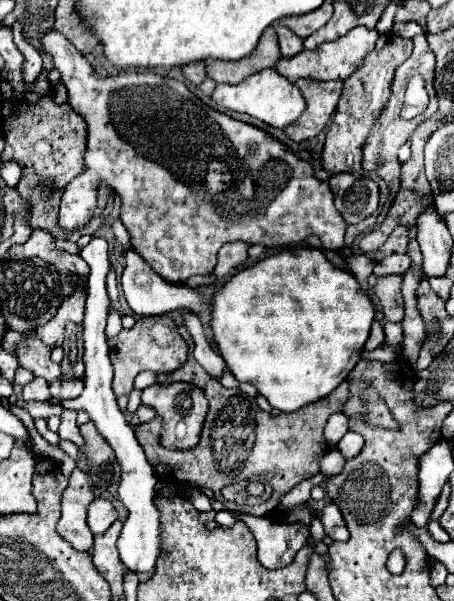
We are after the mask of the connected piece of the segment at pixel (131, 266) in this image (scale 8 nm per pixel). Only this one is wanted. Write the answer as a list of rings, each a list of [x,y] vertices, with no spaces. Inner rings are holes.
[[[134,249],[126,251],[126,269],[122,273],[120,283],[122,283],[122,291],[124,291],[124,297],[130,305],[130,309],[138,317],[164,315],[164,313],[182,309],[184,305],[186,305],[186,309],[190,309],[194,313],[200,313],[204,309],[204,295],[200,293],[200,289],[194,289],[194,287],[188,287],[188,285],[172,285],[168,281],[162,281],[162,277],[156,275],[150,269],[150,265],[146,265]]]

